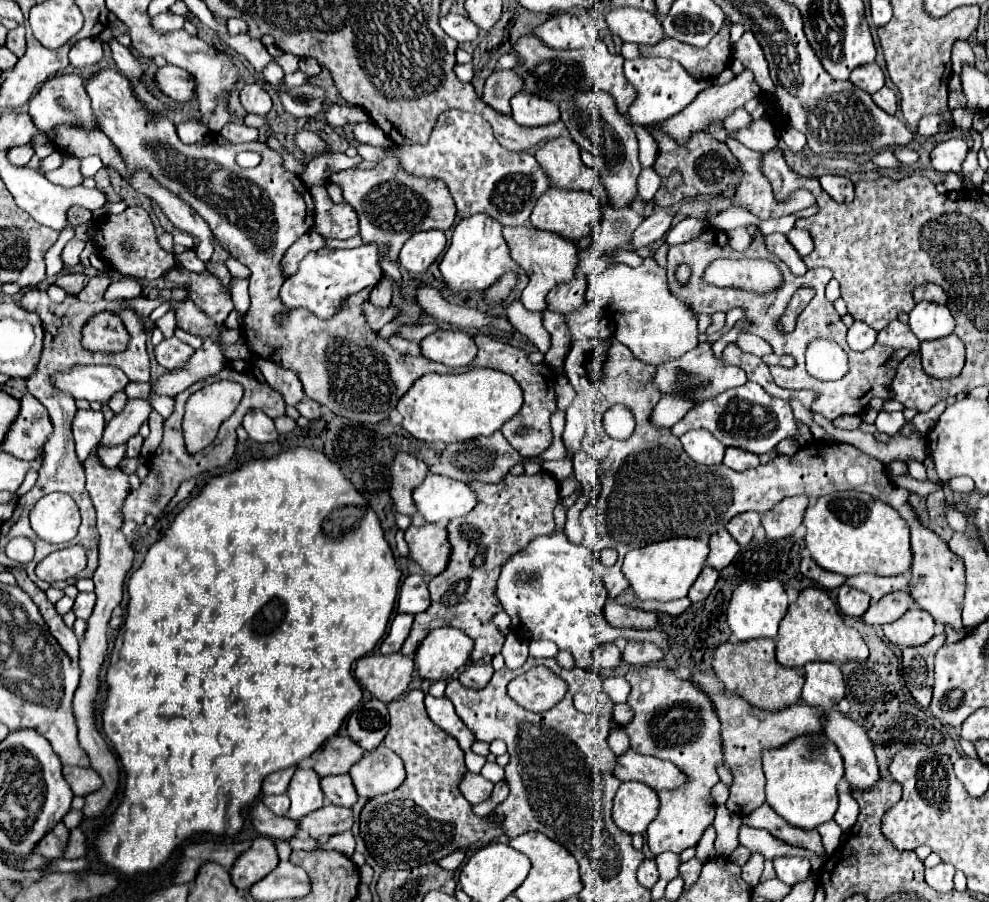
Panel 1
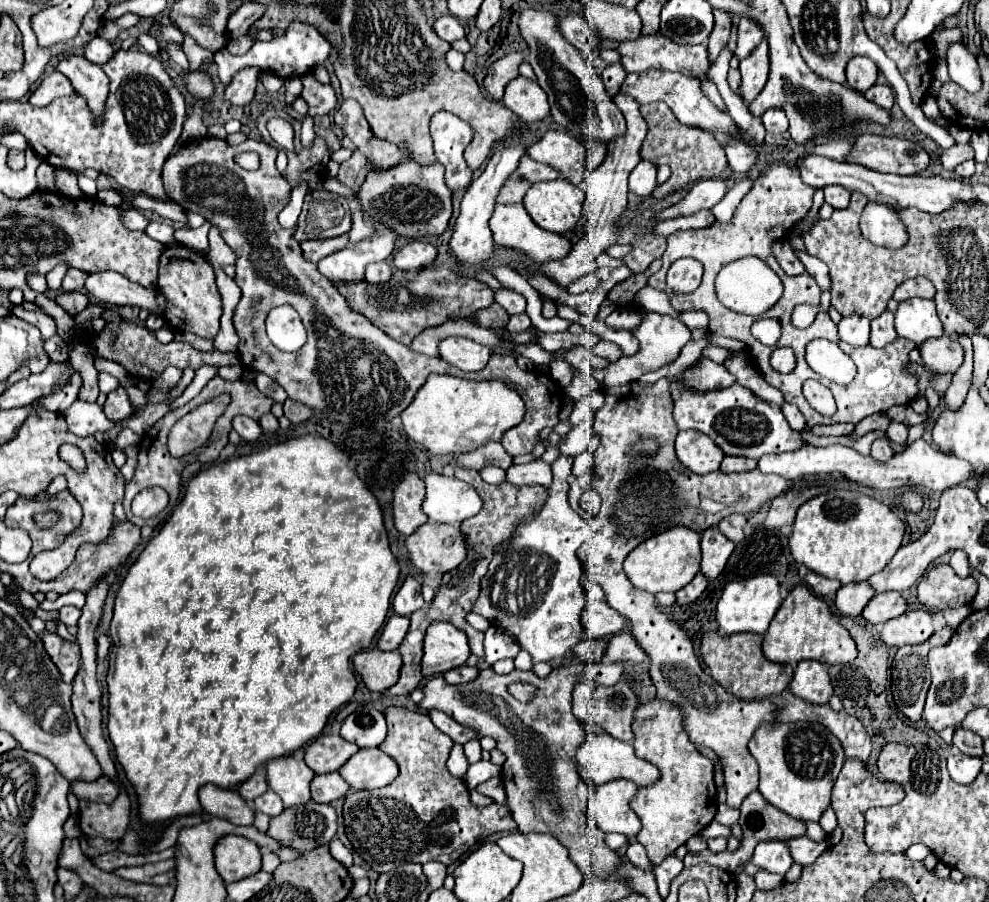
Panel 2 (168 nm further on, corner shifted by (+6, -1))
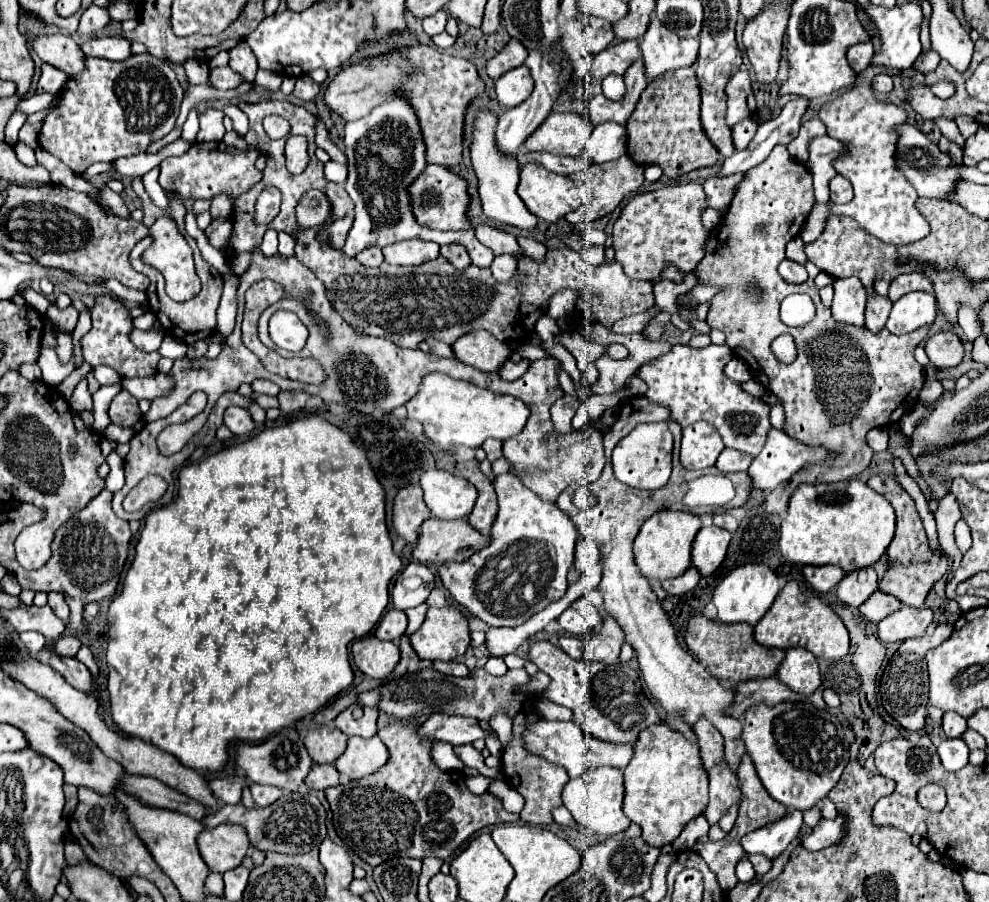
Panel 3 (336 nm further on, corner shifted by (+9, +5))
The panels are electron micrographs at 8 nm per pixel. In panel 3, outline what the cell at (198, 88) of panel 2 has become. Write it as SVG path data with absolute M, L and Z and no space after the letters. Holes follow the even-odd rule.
M220 67L220 69L212 69L210 71L210 81L216 89L228 91L228 89L236 89L244 83L244 77L238 75L236 71L232 71L230 67Z

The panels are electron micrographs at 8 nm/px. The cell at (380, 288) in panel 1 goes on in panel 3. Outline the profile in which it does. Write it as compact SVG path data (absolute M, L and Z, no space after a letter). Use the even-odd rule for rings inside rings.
M368 247L364 251L360 251L356 255L356 259L364 265L364 267L380 267L380 263L384 261L382 259L382 251L378 247Z

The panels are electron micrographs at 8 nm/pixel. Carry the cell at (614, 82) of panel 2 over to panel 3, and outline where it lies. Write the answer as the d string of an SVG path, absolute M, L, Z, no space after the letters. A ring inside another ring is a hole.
M608 75L602 79L602 93L608 99L622 99L624 97L624 79L620 75Z

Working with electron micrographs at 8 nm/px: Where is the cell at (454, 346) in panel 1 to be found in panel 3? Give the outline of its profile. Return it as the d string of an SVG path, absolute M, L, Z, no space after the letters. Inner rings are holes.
M472 331L460 337L452 349L462 363L472 365L484 373L496 373L512 355L512 349L488 331Z

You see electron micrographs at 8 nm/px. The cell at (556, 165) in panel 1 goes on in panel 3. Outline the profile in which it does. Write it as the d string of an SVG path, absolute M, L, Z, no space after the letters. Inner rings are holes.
M550 113L548 119L526 139L528 151L548 151L578 157L584 153L586 139L594 125L578 113Z

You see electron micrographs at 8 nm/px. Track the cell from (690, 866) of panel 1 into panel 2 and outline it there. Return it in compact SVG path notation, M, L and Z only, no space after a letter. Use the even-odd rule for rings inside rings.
M753 791L741 805L741 817L739 817L739 823L741 823L741 829L743 829L743 841L739 845L737 851L729 853L729 851L721 851L721 853L709 853L709 849L701 851L701 853L687 853L685 859L683 859L683 865L685 867L693 867L695 863L711 863L715 867L721 867L721 869L727 869L727 871L735 871L735 867L743 861L747 861L747 857L751 857L755 845L759 841L787 841L787 839L793 839L793 837L801 837L805 835L805 823L803 821L795 821L791 817L787 817L783 811L775 809L773 805L769 805L763 795L759 791Z

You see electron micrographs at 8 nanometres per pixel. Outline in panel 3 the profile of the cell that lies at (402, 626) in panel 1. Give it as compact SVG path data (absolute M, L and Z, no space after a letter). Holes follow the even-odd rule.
M390 609L386 611L386 615L382 617L382 621L378 623L374 635L378 639L386 639L386 641L394 641L394 639L400 639L402 633L406 631L406 625L408 625L408 617L404 611L398 611L398 609Z

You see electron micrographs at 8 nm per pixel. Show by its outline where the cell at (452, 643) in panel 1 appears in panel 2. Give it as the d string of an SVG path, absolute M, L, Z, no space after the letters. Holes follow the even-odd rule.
M431 623L423 641L423 677L465 665L471 651L467 635L451 623Z

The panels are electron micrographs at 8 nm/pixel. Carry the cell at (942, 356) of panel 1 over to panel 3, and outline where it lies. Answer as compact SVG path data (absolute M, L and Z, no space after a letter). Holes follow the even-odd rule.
M954 331L932 335L926 345L926 355L934 367L956 367L964 357L964 347Z

